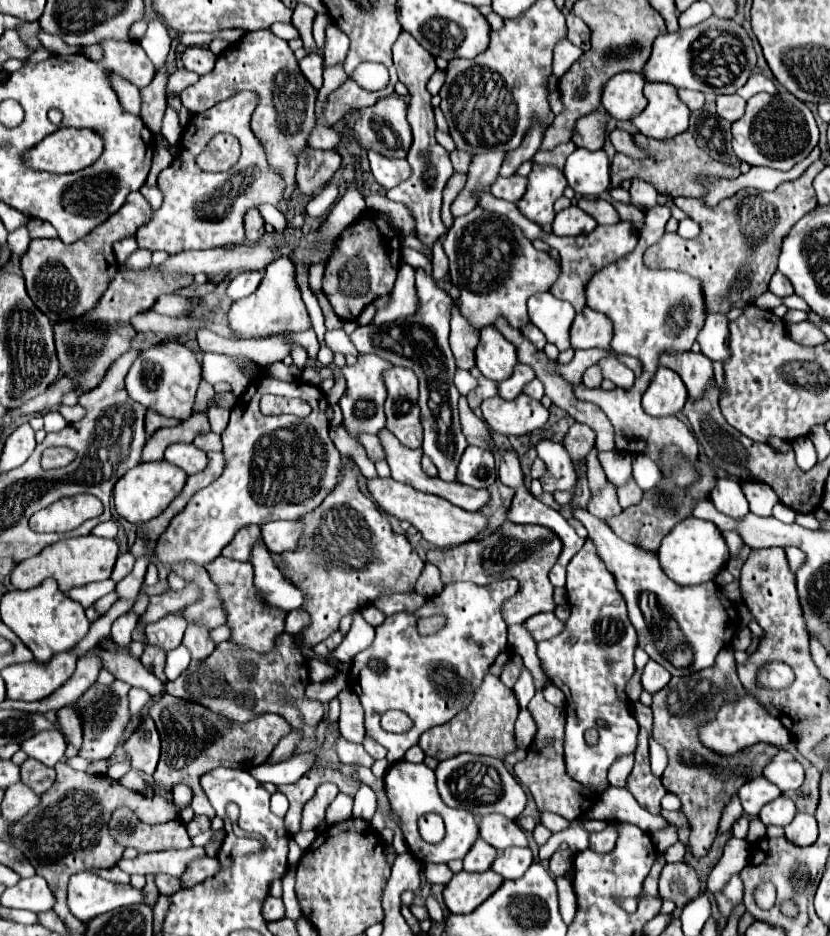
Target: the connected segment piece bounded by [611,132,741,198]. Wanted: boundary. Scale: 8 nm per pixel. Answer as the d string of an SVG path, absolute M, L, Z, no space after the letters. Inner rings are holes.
M683 132L671 140L651 140L643 134L635 134L633 138L635 138L635 142L639 142L641 146L651 150L651 154L655 154L657 158L647 158L647 162L635 162L623 154L617 154L611 164L611 186L613 188L619 188L621 182L627 178L643 178L643 180L651 182L659 194L669 194L673 198L677 198L677 196L701 198L705 194L705 188L703 188L703 180L699 180L699 178L717 178L717 176L719 178L737 178L741 174L739 168L717 162L709 154L705 154L689 132Z

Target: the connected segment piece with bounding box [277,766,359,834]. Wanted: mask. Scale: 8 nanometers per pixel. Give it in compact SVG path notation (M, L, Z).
M311 768L307 774L303 774L297 782L293 784L287 784L287 786L277 786L279 792L283 792L287 798L289 798L289 812L285 816L285 822L287 822L287 830L289 834L297 834L301 830L301 812L303 812L303 806L307 804L307 800L315 794L315 788L323 782L333 782L337 784L337 788L345 794L351 794L355 796L359 784L351 778L345 778L343 774L339 774L337 770L331 770L331 768Z

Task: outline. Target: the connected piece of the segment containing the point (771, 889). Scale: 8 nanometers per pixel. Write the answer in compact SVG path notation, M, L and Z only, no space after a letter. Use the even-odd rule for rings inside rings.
M771 882L759 884L754 892L754 898L757 905L765 910L770 909L776 901L776 889Z

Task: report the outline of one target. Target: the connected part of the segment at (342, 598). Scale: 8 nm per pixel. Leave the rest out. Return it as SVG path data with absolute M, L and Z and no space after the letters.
M353 466L351 470L347 470L345 478L335 486L335 490L323 500L323 504L315 508L311 514L307 514L307 518L301 518L305 522L303 546L295 552L281 554L283 562L287 562L285 578L307 594L307 602L303 604L303 608L311 616L311 626L305 630L307 646L315 646L321 640L325 640L329 634L333 634L339 628L339 620L351 610L365 608L367 604L371 604L375 598L383 594L411 592L425 564L411 548L405 534L393 532L387 514L381 512L371 498L361 494L355 474L357 474L357 468Z

